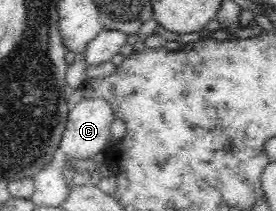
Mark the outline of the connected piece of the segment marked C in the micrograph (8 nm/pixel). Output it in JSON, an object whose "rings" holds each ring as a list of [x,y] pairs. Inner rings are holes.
{"rings":[[[81,99],[69,111],[67,126],[59,143],[59,151],[67,160],[93,159],[110,145],[110,123],[115,119],[112,108],[103,99]]]}

